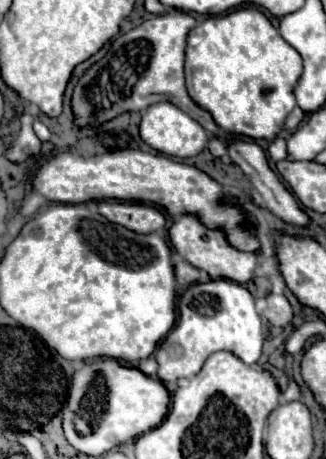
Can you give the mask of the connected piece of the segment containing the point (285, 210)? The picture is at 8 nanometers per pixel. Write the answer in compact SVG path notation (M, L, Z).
M230 142L228 156L244 170L252 180L254 188L260 192L266 208L278 218L296 224L308 226L308 216L298 208L292 192L280 182L278 174L268 166L264 150L254 142Z

